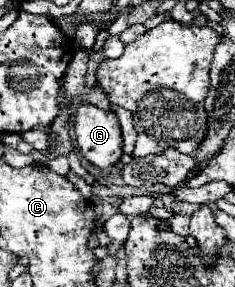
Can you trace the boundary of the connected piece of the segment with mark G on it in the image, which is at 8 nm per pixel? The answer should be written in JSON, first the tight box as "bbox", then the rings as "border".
{"bbox":[74,104,122,168],"border":[[[80,104],[74,114],[74,132],[78,148],[90,164],[112,168],[120,160],[122,134],[114,112],[104,112],[92,104]]]}

